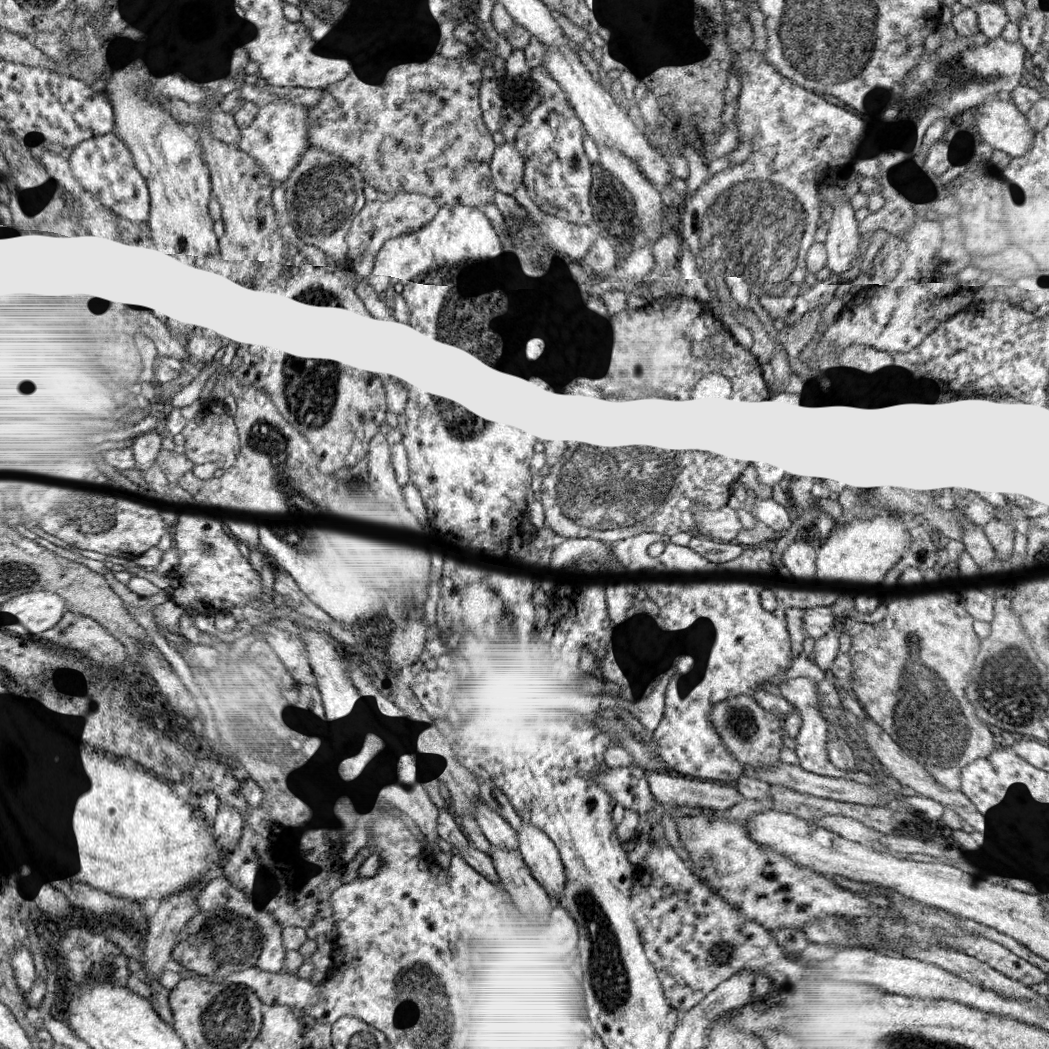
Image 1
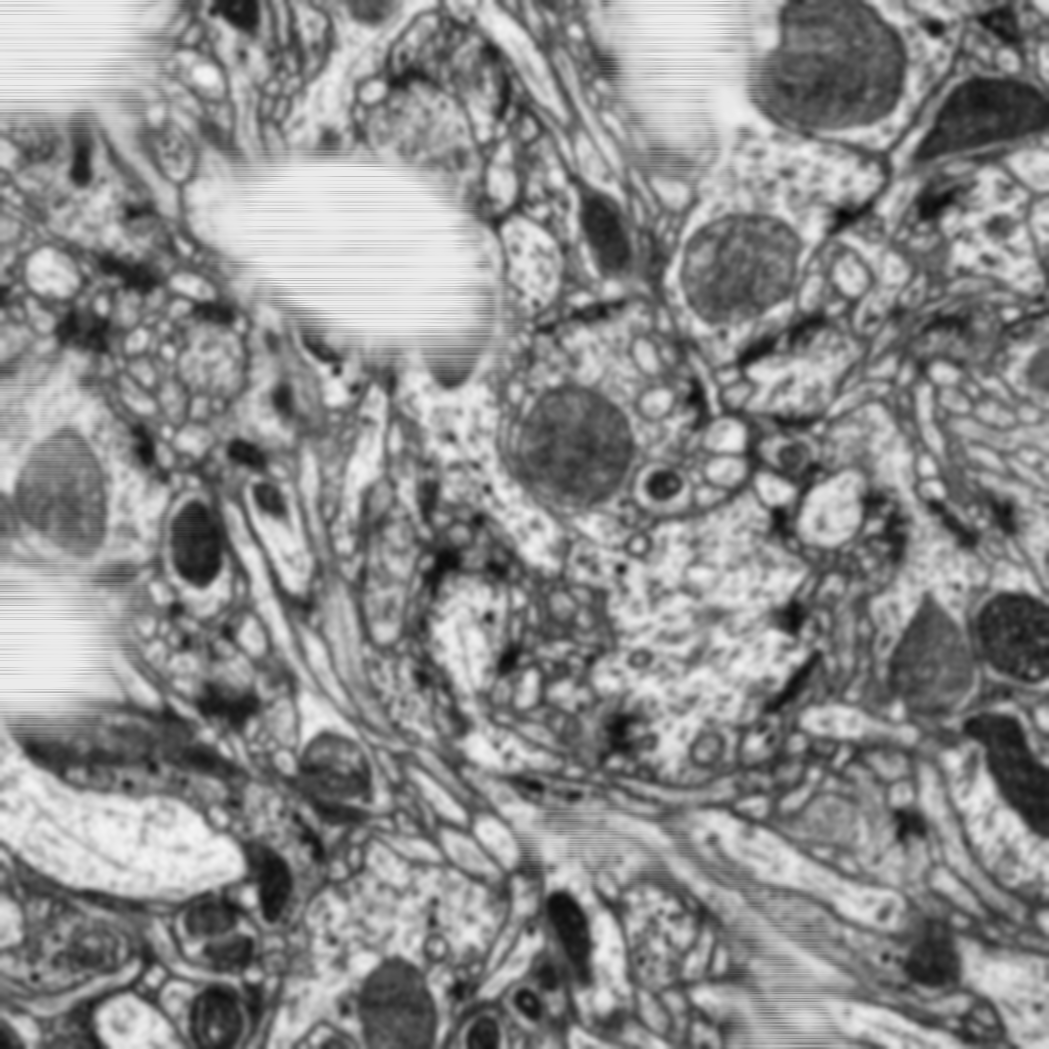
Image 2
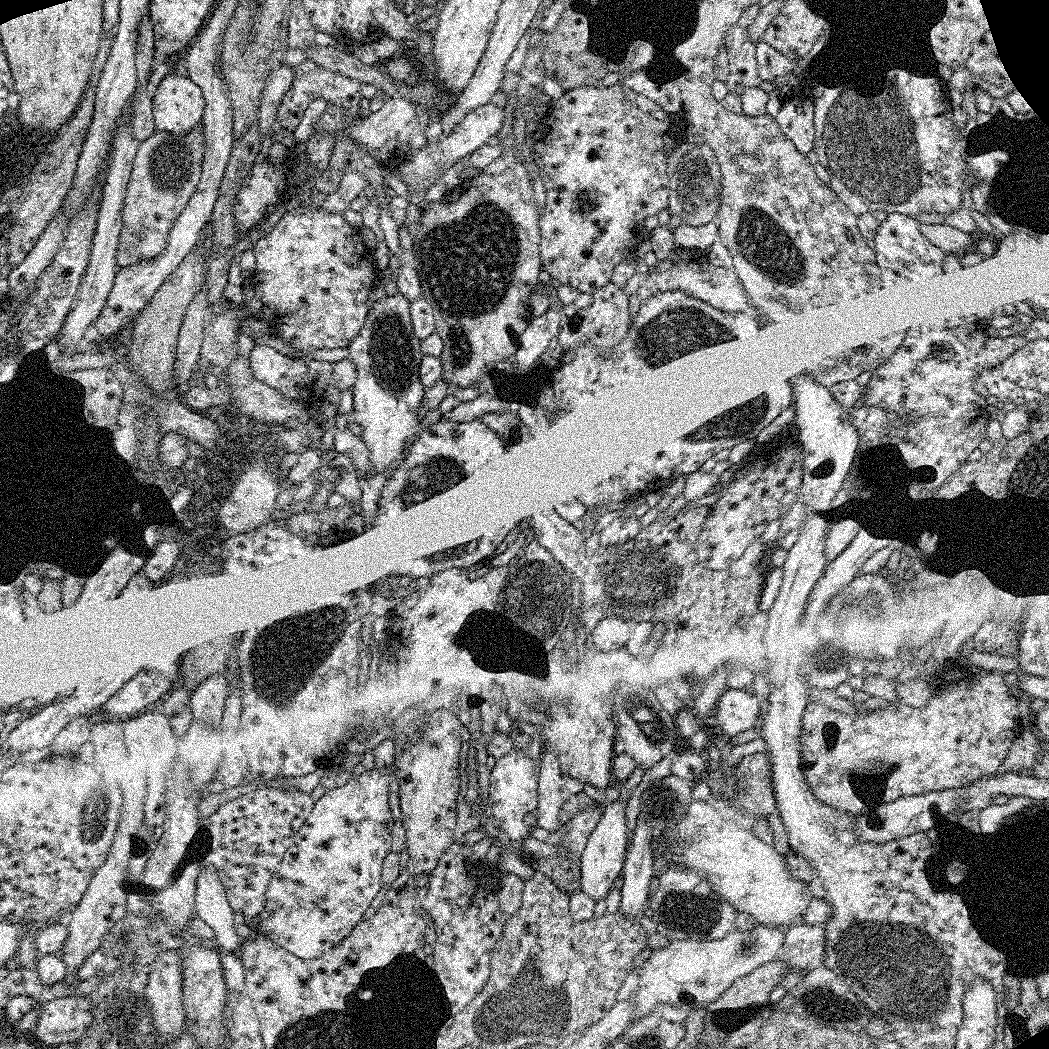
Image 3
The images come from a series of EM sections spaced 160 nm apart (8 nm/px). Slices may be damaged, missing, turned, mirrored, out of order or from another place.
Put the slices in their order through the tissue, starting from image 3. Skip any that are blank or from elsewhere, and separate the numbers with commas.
3, 1, 2

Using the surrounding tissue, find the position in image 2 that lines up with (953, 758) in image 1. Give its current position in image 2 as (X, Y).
(945, 718)

